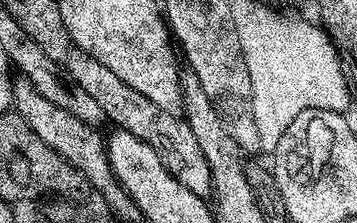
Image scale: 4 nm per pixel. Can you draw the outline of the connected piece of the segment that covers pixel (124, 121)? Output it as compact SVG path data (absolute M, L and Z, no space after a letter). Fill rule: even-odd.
M74 49L68 54L66 70L71 79L78 81L78 85L82 85L82 89L86 89L86 93L90 93L90 97L94 97L98 105L102 105L105 120L109 124L116 123L112 125L121 131L134 133L134 137L146 141L146 145L150 145L150 149L154 149L154 153L162 157L162 165L166 165L170 174L178 181L182 181L182 185L186 185L190 193L211 196L210 165L206 165L206 157L202 157L202 149L198 149L198 140L194 138L194 133L190 133L190 125L183 117L166 113L166 109L158 109L154 101L130 89L126 81L119 79L115 73L110 73L110 69L106 69L102 61L90 57L90 53Z

